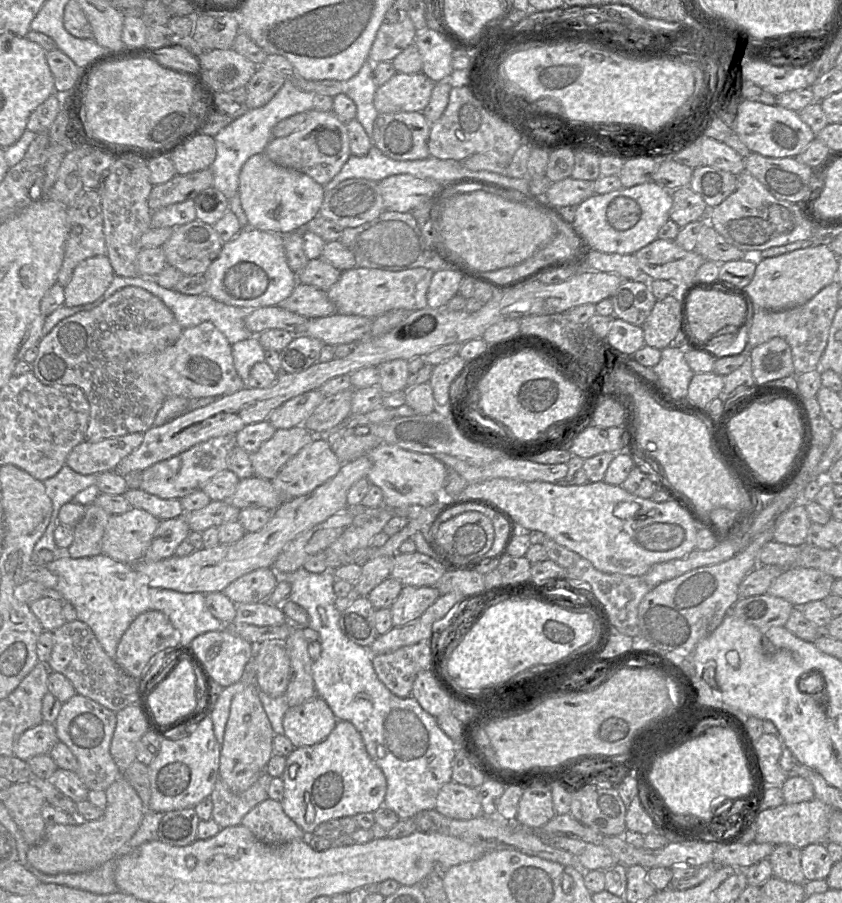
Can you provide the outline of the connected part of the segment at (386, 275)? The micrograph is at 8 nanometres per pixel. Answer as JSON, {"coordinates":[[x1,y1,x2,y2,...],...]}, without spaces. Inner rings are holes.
{"coordinates":[[354,267,341,272,338,281,327,291,329,300,341,315,375,318,386,312,405,309,410,312,428,307,427,292,434,272,425,267,388,271]]}

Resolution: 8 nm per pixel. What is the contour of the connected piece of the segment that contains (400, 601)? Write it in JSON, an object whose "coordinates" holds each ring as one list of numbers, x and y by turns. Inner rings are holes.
{"coordinates":[[404,586,390,607,393,627,404,626,418,619,440,595,435,586]]}

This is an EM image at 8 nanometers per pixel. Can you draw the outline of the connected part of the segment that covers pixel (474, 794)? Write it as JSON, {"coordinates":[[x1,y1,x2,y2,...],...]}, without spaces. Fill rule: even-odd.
{"coordinates":[[450,781,440,789,435,810,442,815,457,819,470,820,482,815,477,788]]}

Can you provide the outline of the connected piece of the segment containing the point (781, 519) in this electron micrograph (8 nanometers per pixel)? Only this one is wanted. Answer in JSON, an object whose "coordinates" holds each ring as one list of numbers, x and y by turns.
{"coordinates":[[809,502,796,503,795,505,789,507,776,519,773,533,774,541,791,546,800,546,806,543,808,530,812,524,805,508,806,503]]}

